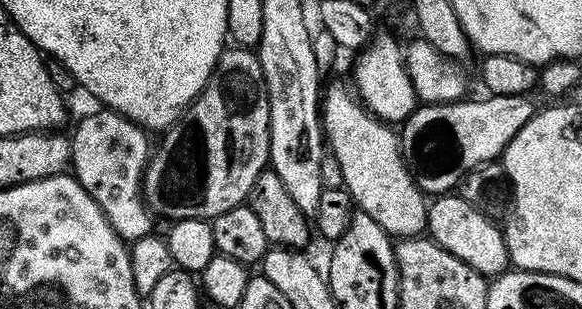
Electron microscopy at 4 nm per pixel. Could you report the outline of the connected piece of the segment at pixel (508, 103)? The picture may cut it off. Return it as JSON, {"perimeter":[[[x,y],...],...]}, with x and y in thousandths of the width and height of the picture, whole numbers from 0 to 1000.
{"perimeter":[[[833,307],[833,324],[799,317],[780,337],[729,337],[692,392],[686,417],[687,492],[694,502],[694,531],[715,583],[715,599],[730,628],[770,628],[789,599],[804,557],[826,531],[864,508],[869,472],[911,379],[919,375],[924,350],[914,340],[914,311],[849,311]]]}

